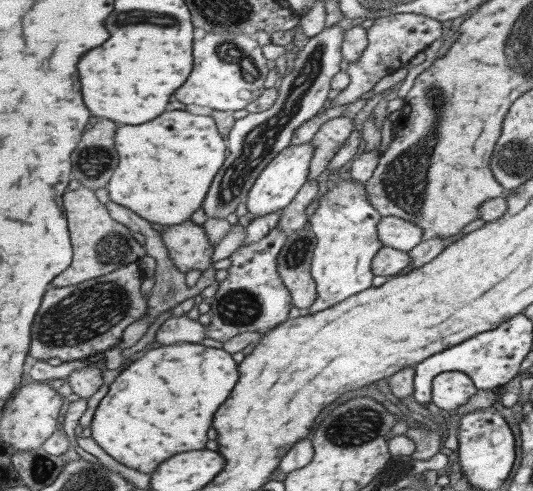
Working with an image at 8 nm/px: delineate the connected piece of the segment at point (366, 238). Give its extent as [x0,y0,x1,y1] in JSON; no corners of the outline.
[302,178,382,314]

